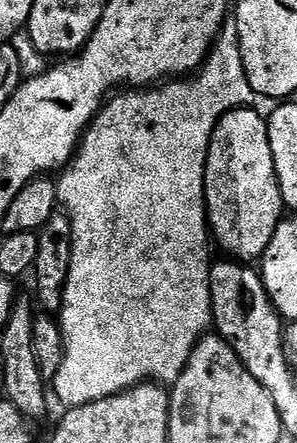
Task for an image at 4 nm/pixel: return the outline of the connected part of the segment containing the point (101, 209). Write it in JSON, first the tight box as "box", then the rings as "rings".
{"box":[51,26,258,409],"rings":[[[226,26],[221,29],[217,43],[209,51],[209,57],[192,78],[173,78],[144,90],[125,90],[114,95],[98,112],[93,123],[85,130],[80,145],[71,163],[60,173],[61,180],[56,181],[57,198],[60,207],[68,213],[73,224],[73,253],[71,254],[70,274],[65,286],[65,297],[61,303],[59,323],[65,335],[65,357],[59,374],[51,378],[51,388],[66,409],[87,406],[91,402],[106,400],[126,392],[137,384],[156,382],[162,386],[173,386],[180,378],[191,358],[193,347],[202,336],[210,331],[213,324],[213,299],[209,293],[209,244],[211,233],[205,210],[205,163],[209,153],[209,143],[215,126],[231,110],[251,108],[258,103],[257,91],[247,82],[243,66],[243,54],[239,46],[236,27]]]}

